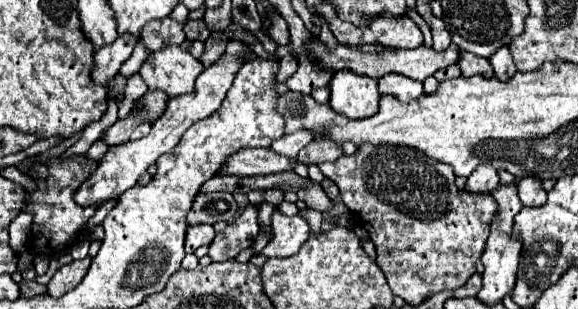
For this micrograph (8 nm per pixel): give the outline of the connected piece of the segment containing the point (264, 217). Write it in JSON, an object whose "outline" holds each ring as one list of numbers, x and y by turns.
{"outline":[[260,204,258,206,258,224,264,228,264,232,272,238,272,230,270,230,270,218,272,218,272,214,276,212,276,208,274,208,274,204]]}

